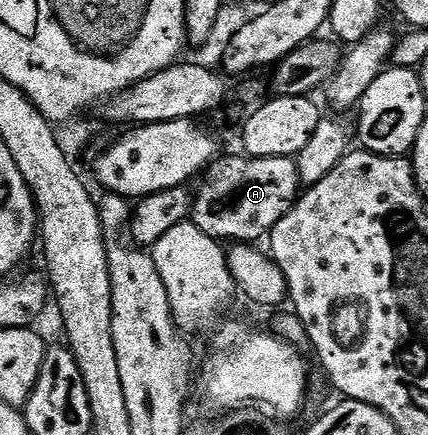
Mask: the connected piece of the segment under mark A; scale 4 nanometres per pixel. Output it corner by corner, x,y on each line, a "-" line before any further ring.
224,156
218,157
216,161
212,163
204,171
203,179
205,183
202,184
198,190
195,190
195,197
193,200
193,213
191,215
191,221
202,229
203,232
209,237
213,237
221,244
257,244
261,241
268,239
269,233
275,228
275,224
279,224
279,220
283,220
283,216
287,216
287,212
291,212
291,208
295,205
298,198
303,193
303,185
300,180
299,168
297,167
296,157
284,158
283,156
271,156
270,158
250,158
248,156
240,156
241,158
224,158

